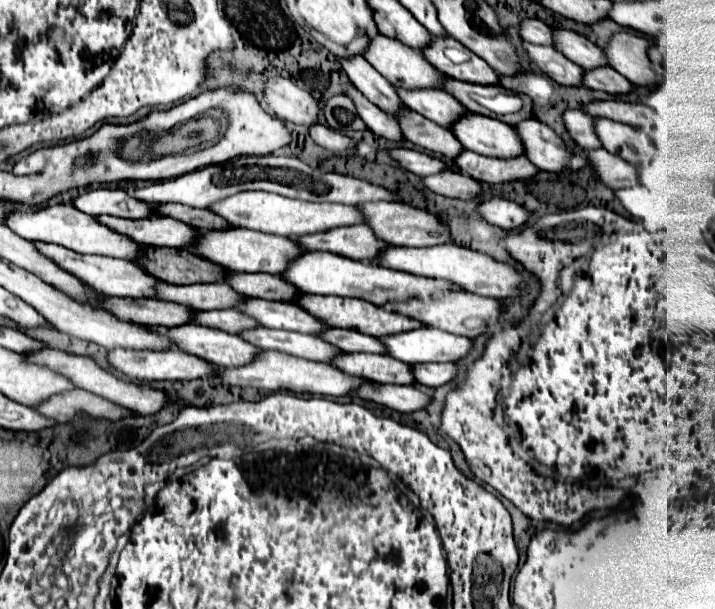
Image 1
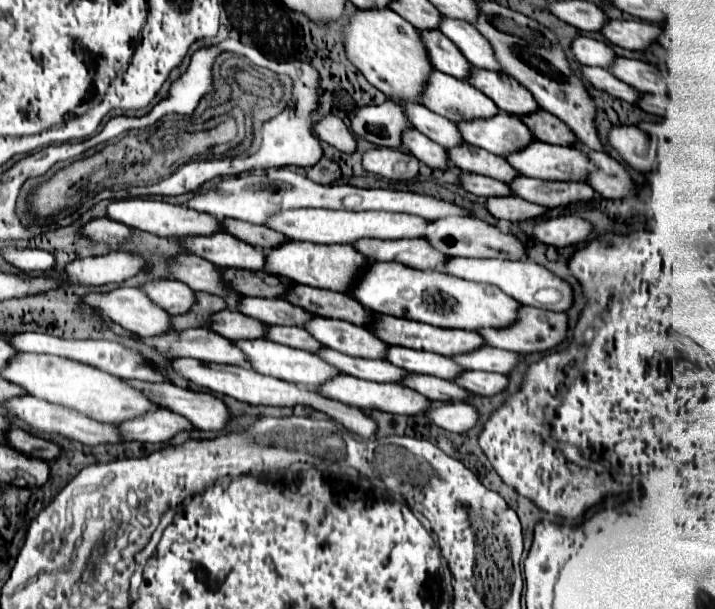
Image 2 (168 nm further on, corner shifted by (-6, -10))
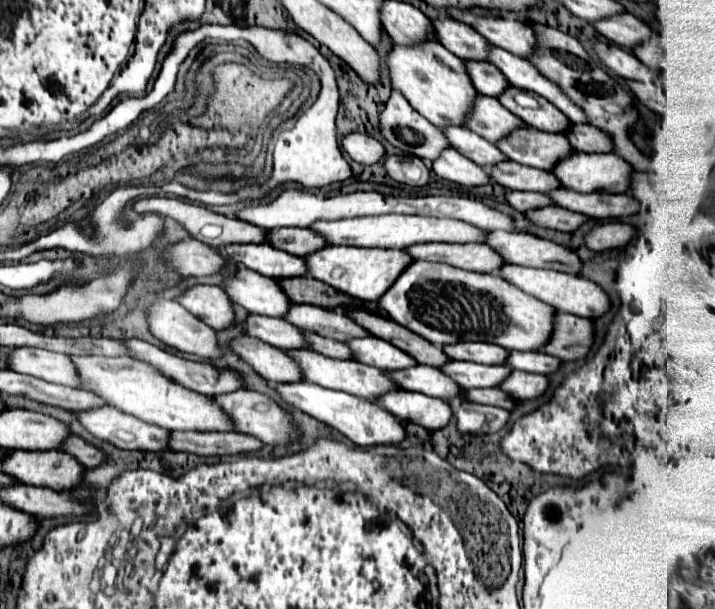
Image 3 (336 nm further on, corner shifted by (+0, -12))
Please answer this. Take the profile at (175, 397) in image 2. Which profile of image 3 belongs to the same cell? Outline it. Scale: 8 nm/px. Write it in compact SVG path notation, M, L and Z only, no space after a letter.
M237 390L237 392L229 392L229 394L217 394L211 398L215 400L215 404L219 404L219 408L223 412L227 412L227 416L233 424L233 432L237 432L237 434L249 434L271 446L287 444L297 436L297 428L295 428L291 416L273 398L269 398L265 394Z

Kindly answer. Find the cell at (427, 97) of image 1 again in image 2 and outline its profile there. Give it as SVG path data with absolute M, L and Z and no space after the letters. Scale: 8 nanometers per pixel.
M499 112L493 120L461 122L457 126L471 146L479 146L501 156L521 152L537 140L519 118L513 118L507 112Z

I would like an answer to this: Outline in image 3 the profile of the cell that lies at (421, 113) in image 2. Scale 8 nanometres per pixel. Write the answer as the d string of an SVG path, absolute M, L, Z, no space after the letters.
M439 126L439 130L445 134L451 148L459 150L463 156L467 156L479 166L493 166L501 160L507 160L491 142L483 140L481 136L463 126Z

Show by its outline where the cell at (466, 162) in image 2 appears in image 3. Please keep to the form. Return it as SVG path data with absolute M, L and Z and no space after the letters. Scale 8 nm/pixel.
M511 160L497 162L489 168L485 168L493 182L509 188L509 190L535 190L535 192L549 192L553 188L559 188L561 184L555 180L551 172L529 168Z

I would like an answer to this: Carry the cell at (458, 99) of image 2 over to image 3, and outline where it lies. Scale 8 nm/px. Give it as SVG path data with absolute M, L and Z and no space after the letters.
M479 94L479 98L473 100L471 110L465 116L465 128L477 132L481 138L489 142L507 136L517 126L525 126L525 124L509 110L505 110L497 102L497 98L483 96L483 94Z

